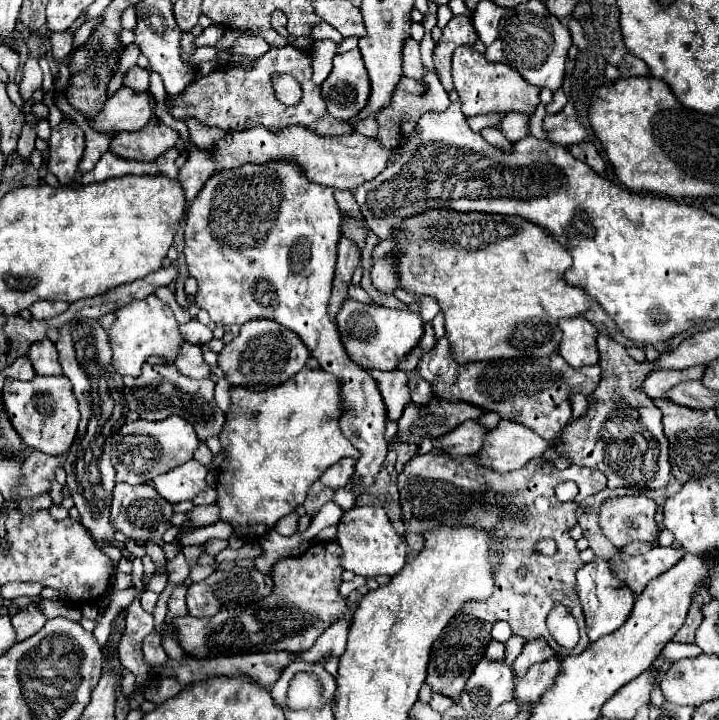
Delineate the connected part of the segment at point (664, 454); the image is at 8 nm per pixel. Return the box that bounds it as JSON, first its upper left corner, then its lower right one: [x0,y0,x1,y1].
[557,334,671,490]

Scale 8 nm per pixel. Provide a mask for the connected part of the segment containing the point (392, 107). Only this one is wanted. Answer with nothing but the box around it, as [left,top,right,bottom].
[375,72,451,148]

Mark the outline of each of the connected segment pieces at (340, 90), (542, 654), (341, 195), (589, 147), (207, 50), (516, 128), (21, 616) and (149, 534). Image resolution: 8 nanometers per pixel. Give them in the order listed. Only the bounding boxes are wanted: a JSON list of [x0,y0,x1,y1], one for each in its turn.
[[321,48,369,120],[513,640,555,678],[335,190,361,216],[571,142,607,174],[191,46,219,66],[501,112,527,142],[13,602,47,642],[111,482,173,546]]

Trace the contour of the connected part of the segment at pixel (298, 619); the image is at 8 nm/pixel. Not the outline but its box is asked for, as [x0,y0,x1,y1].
[165,542,347,660]

